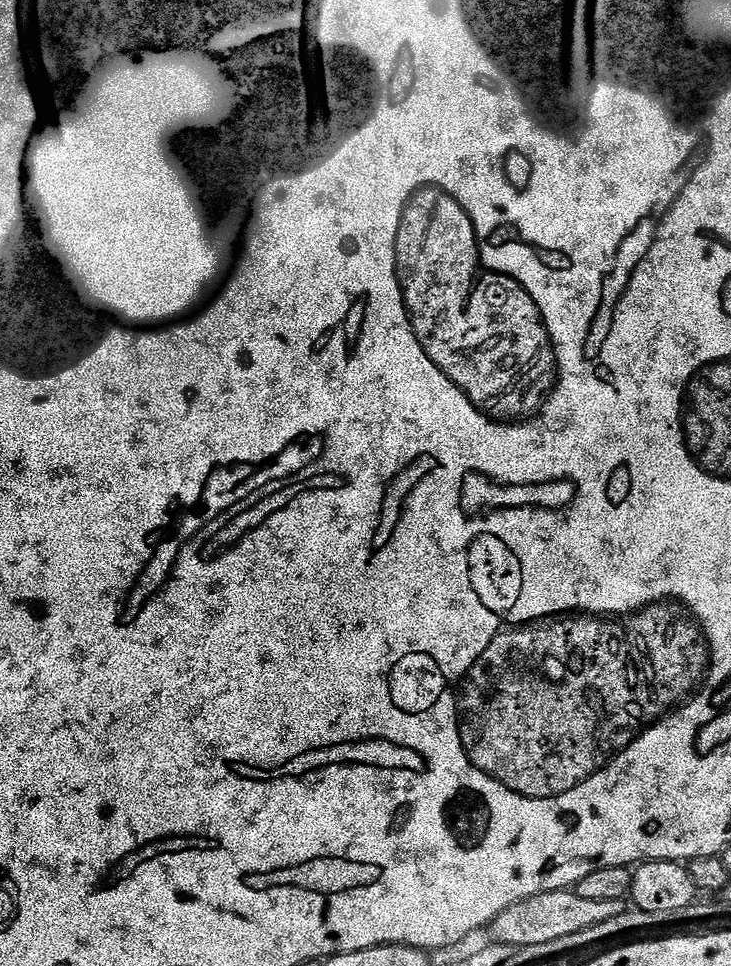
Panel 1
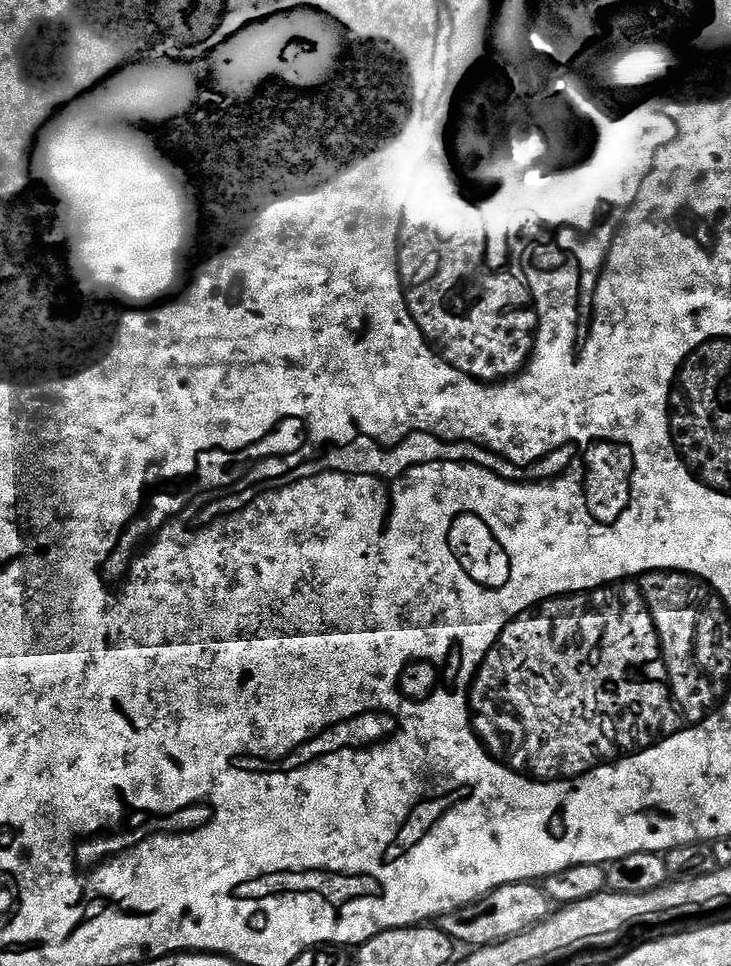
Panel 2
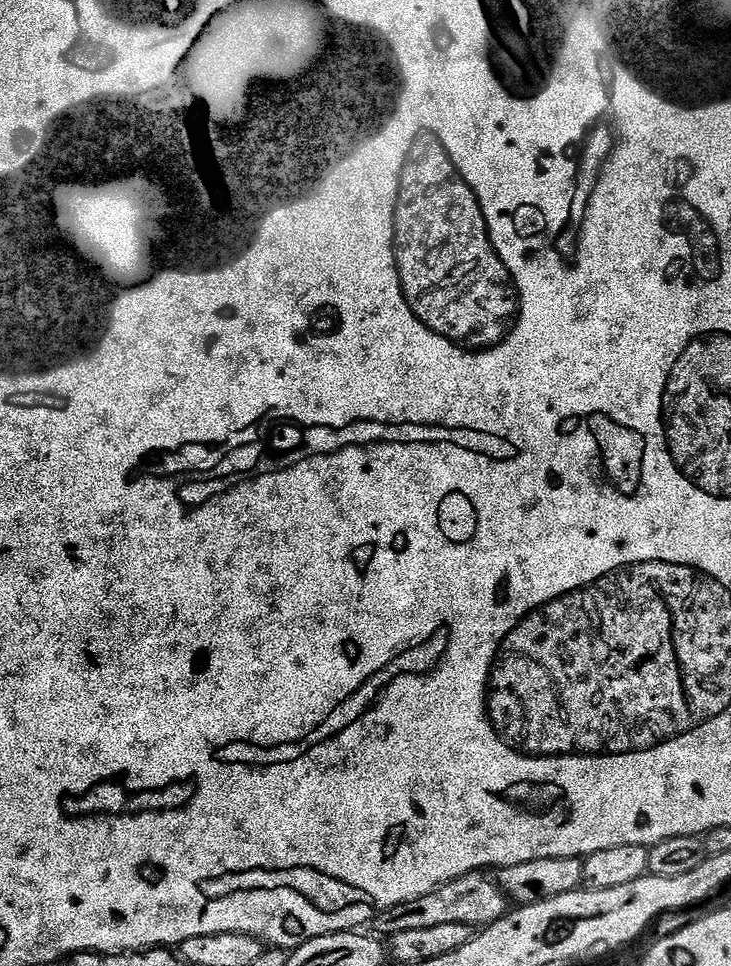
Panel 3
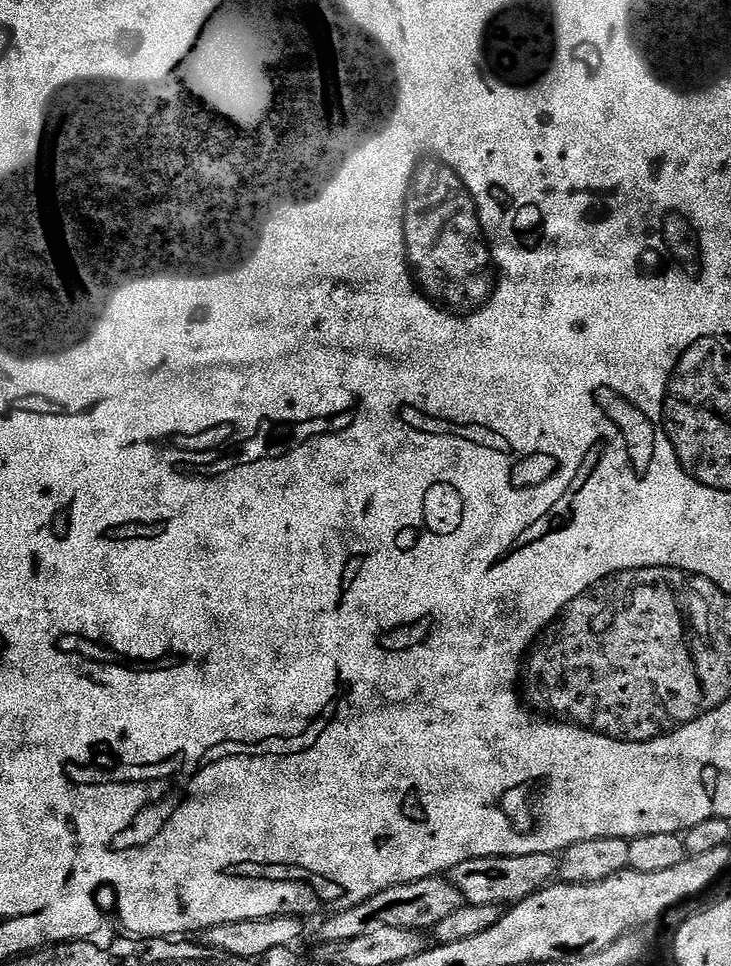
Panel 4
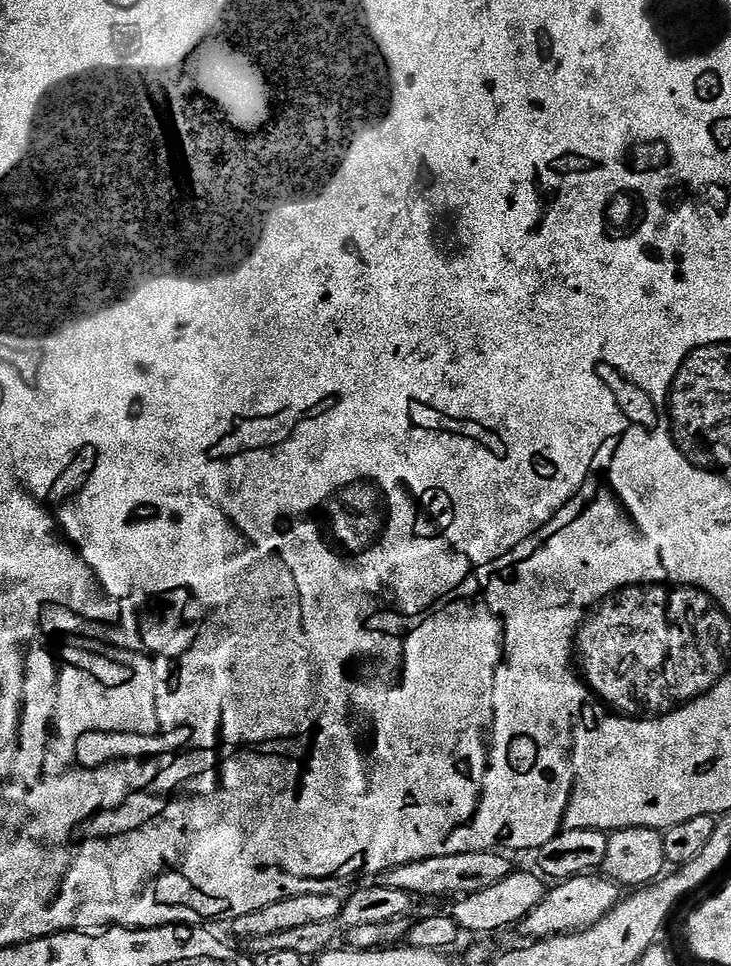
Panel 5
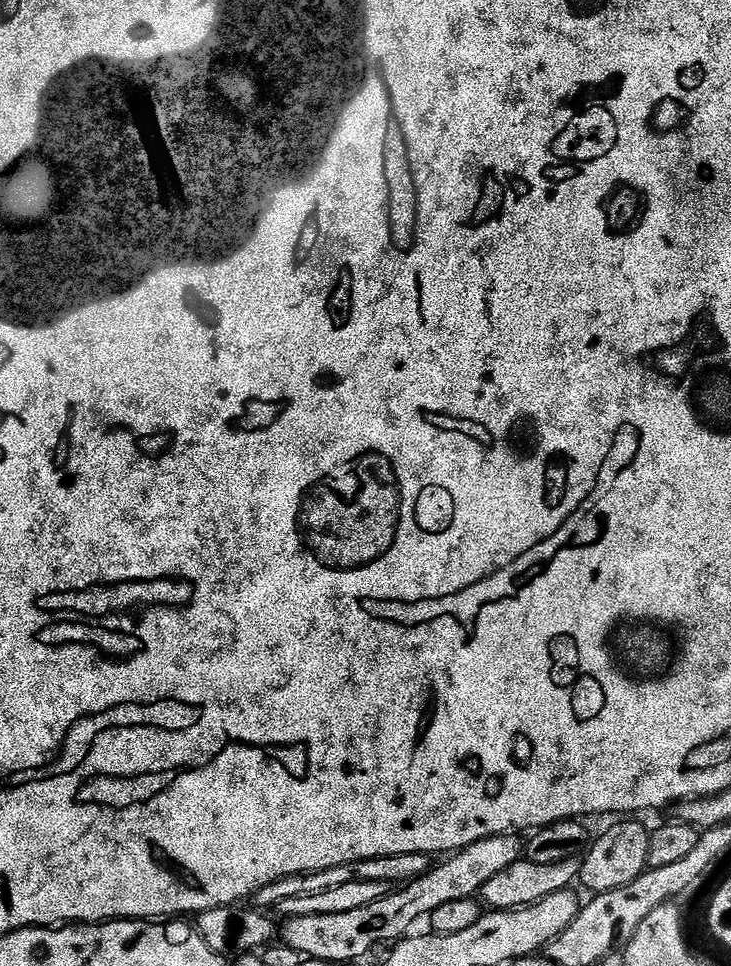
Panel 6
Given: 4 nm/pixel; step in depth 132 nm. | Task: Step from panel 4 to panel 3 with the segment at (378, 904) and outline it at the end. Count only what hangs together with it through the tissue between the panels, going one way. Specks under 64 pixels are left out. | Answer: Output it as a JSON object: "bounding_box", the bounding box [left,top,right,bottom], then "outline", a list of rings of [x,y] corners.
{"bounding_box":[372,872,510,938],"outline":[[[471,872],[449,884],[436,888],[430,894],[423,895],[414,902],[403,903],[380,912],[372,921],[373,931],[382,938],[390,938],[405,930],[424,930],[429,926],[446,926],[449,922],[460,922],[462,926],[470,926],[473,930],[486,928],[498,922],[509,911],[510,901],[501,890],[495,879],[487,880],[487,875]]]}

